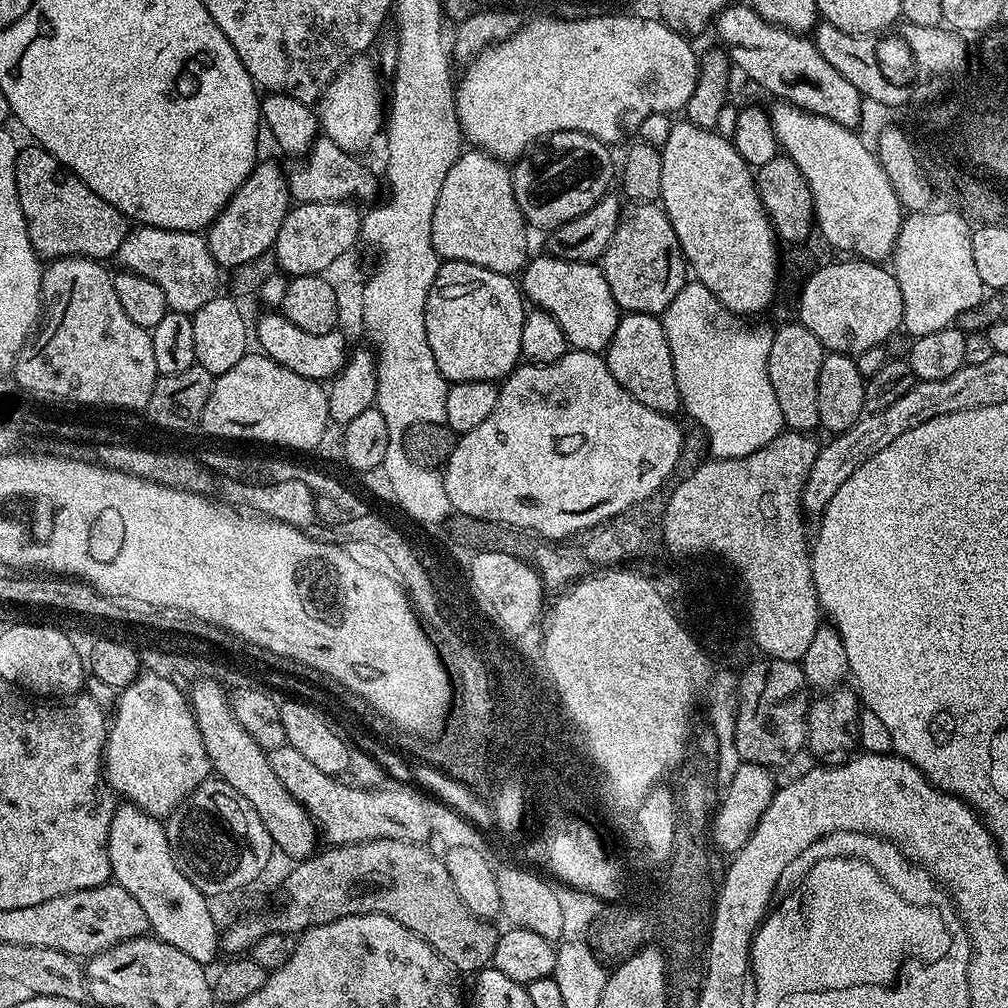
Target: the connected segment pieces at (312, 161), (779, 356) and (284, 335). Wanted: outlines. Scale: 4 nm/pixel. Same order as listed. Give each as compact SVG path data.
M318 138L312 143L311 148L306 153L306 159L303 162L296 162L291 169L287 169L286 175L288 177L288 191L293 201L301 204L321 204L323 200L342 200L345 202L361 202L360 200L377 199L376 191L381 191L382 184L376 181L376 176L364 164L359 164L357 157L351 152L343 152L339 146L327 138Z
M799 322L784 324L772 332L768 373L770 386L774 386L774 398L782 410L785 425L794 432L815 433L820 428L818 414L819 371L822 368L826 349Z
M268 310L257 324L254 324L254 340L260 343L259 351L274 362L294 370L294 374L302 374L302 378L328 382L339 375L347 362L350 344L339 331L330 334L306 334L306 330L298 330L294 322L281 316L279 311Z

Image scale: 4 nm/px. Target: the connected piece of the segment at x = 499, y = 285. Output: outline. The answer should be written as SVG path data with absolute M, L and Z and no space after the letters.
M461 260L441 263L426 298L426 338L444 379L455 383L503 381L521 363L526 297L512 276Z

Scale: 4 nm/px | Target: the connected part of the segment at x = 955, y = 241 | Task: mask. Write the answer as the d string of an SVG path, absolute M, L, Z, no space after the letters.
M936 211L905 215L890 257L891 271L902 290L902 328L913 338L953 327L966 310L978 306L986 296L984 283L974 266L973 229L968 228L969 221L959 211Z

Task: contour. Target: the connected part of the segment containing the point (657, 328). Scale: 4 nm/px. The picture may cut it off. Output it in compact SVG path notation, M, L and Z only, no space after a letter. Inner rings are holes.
M629 312L621 315L618 330L614 330L614 338L608 343L606 359L610 374L627 390L631 396L638 398L642 406L650 406L655 412L676 414L681 411L680 391L674 378L674 358L670 354L670 342L666 342L664 321L659 315L651 316L645 312Z

